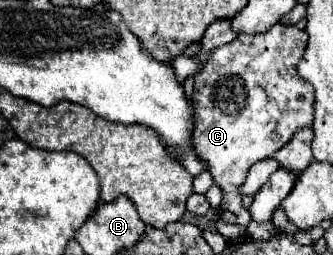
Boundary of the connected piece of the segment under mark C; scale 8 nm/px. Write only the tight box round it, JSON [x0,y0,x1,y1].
[192,22,314,230]

